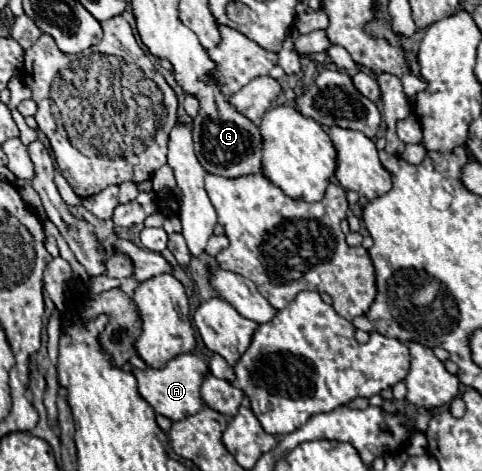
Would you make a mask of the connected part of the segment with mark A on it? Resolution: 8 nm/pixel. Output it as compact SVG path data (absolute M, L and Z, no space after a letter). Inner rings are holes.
M192 352L180 354L172 360L168 360L166 366L162 366L162 368L152 368L152 366L148 366L144 370L134 368L132 374L138 380L140 396L154 408L156 414L162 414L162 416L170 418L172 422L192 416L200 408L204 408L204 402L200 400L200 384L202 384L204 374L208 374L208 364Z

